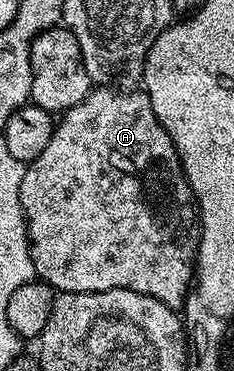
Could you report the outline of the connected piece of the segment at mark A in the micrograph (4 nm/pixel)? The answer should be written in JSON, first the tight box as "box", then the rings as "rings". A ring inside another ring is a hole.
{"box":[18,86,199,309],"rings":[[[94,86],[84,99],[67,112],[61,113],[55,123],[54,133],[34,160],[25,165],[26,173],[18,197],[22,199],[22,212],[26,215],[26,238],[30,241],[30,257],[34,263],[37,279],[58,292],[103,292],[104,290],[132,290],[164,302],[170,308],[181,309],[196,276],[199,229],[196,227],[196,205],[190,183],[182,173],[178,151],[164,126],[152,110],[152,102],[145,91],[117,92],[114,86]]]}

